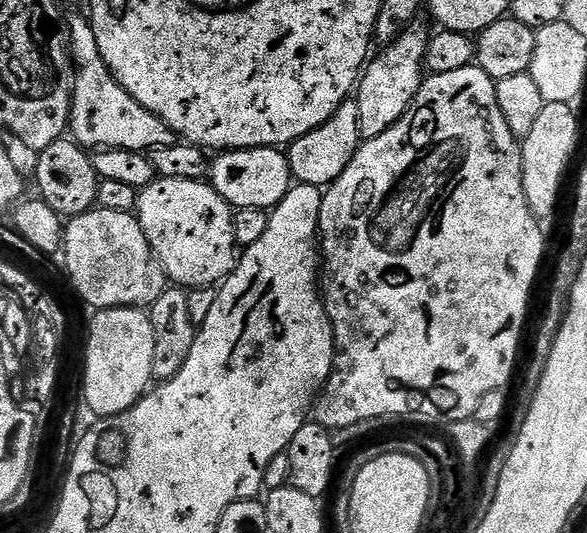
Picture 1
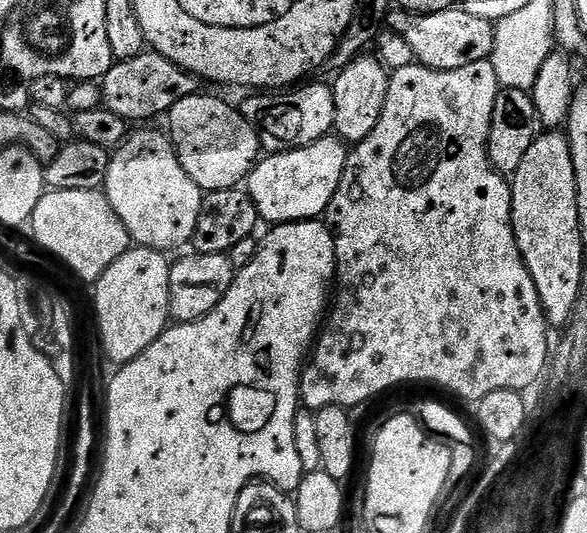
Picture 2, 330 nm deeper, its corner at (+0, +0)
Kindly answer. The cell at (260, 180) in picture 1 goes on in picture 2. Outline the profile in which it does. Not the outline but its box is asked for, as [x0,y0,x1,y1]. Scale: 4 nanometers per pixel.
[166,95,262,193]

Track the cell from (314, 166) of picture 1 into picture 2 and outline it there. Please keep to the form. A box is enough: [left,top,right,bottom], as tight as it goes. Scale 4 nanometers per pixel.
[239,83,335,153]

